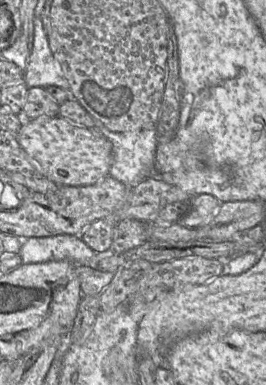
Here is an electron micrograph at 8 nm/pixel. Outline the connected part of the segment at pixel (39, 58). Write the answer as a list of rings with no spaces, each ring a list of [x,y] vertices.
[[[35,17],[33,25],[33,48],[24,71],[24,82],[28,88],[58,86],[71,96],[68,80],[49,47],[41,17]]]

